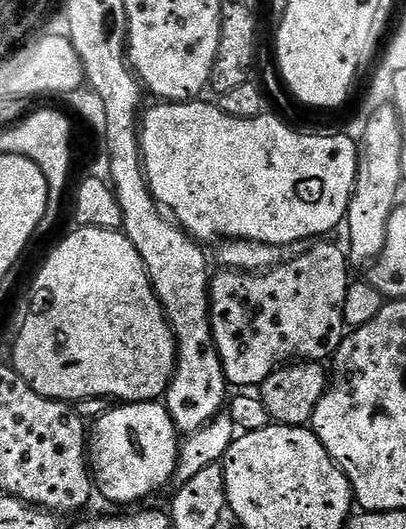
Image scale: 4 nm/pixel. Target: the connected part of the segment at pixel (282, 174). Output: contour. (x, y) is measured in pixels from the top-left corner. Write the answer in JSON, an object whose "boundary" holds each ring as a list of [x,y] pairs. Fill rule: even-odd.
{"boundary":[[[190,100],[188,102],[153,104],[157,106],[151,107],[149,111],[146,109],[139,122],[141,165],[145,171],[149,190],[153,194],[153,199],[157,201],[157,205],[168,211],[182,230],[186,230],[192,238],[196,238],[202,244],[208,244],[208,242],[217,244],[222,240],[240,240],[242,242],[262,242],[268,246],[284,248],[284,246],[293,246],[296,242],[306,241],[305,243],[308,243],[310,240],[329,236],[336,226],[340,227],[344,223],[357,175],[358,143],[354,139],[352,142],[345,134],[300,134],[299,131],[292,130],[287,123],[272,118],[272,113],[269,112],[262,114],[260,118],[227,116],[227,112],[223,112],[220,105],[213,103],[212,106],[211,103],[205,101]]]}

